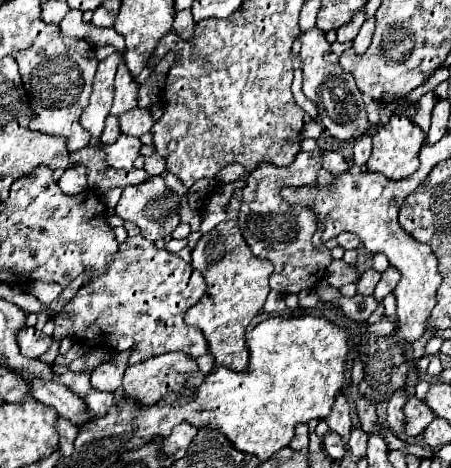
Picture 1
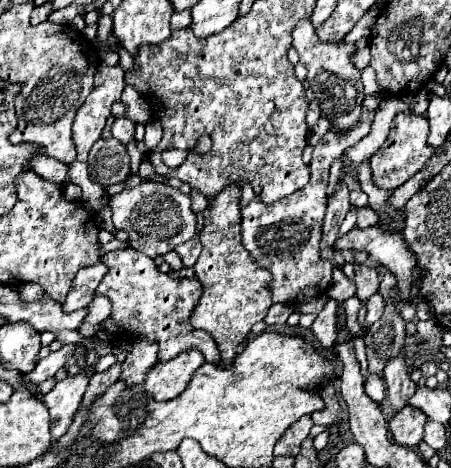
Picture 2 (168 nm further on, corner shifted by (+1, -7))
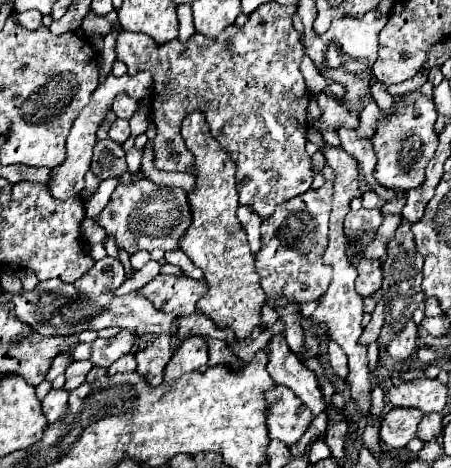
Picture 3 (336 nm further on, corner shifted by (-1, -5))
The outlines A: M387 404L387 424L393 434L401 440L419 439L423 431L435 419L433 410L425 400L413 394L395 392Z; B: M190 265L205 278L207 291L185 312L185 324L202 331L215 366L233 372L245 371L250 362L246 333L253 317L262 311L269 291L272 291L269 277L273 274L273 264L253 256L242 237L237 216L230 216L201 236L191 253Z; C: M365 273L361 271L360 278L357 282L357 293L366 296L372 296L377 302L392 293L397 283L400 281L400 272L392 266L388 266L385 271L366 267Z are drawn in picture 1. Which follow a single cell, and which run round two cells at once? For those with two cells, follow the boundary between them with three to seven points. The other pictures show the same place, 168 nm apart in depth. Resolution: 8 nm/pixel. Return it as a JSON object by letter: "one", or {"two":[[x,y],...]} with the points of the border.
{"A":{"two":[[407,394],[407,400],[402,406],[404,414],[403,430],[407,437]]},"B":"one","C":{"two":[[380,272],[380,277],[374,286],[372,295]]}}

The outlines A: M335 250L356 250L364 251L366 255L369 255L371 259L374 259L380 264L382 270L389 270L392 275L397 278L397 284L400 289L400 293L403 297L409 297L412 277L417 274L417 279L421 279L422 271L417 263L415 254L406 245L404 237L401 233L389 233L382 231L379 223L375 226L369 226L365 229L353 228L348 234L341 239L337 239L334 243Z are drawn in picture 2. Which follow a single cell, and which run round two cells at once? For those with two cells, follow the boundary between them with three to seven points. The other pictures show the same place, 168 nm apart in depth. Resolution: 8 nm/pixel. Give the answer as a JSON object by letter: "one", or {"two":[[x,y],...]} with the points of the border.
{"A":"one"}

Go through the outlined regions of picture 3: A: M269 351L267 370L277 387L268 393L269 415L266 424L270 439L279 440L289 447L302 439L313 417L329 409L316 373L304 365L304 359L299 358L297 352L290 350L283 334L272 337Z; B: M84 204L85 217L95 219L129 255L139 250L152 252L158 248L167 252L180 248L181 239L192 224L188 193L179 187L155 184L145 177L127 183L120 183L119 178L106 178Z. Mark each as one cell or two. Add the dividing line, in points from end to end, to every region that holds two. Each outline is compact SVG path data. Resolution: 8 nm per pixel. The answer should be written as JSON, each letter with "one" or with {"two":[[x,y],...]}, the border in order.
{"A":{"two":[[277,385],[280,384],[287,388],[311,411],[313,416]]},"B":{"two":[[119,182],[111,192],[107,204],[95,218]]}}

